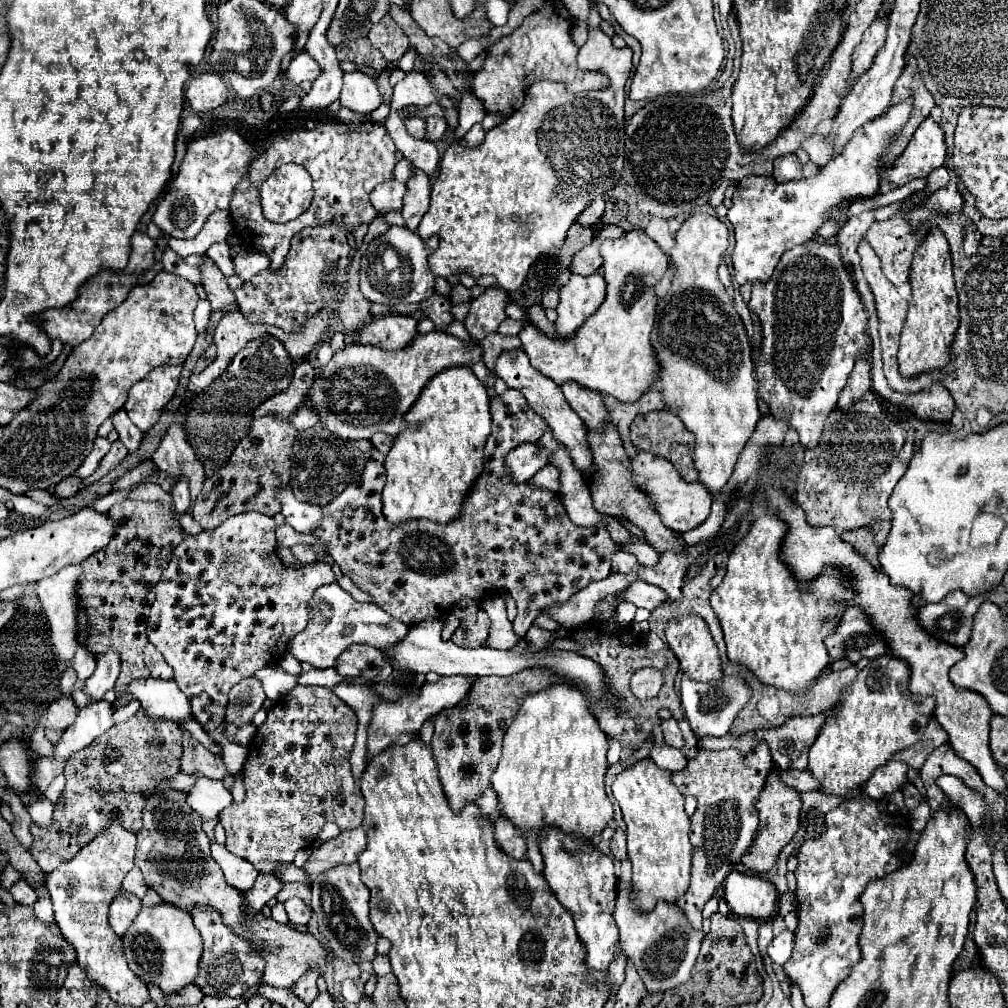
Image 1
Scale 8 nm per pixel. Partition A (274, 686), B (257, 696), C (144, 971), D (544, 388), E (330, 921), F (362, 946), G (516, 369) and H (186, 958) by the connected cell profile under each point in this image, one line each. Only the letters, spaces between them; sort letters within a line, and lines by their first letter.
A
B
C H
D G
E F

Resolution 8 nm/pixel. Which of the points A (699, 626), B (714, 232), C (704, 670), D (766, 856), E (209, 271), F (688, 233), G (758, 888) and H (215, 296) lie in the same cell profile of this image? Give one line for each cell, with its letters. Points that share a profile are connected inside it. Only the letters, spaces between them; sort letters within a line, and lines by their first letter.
A C
B F
D
E H
G

